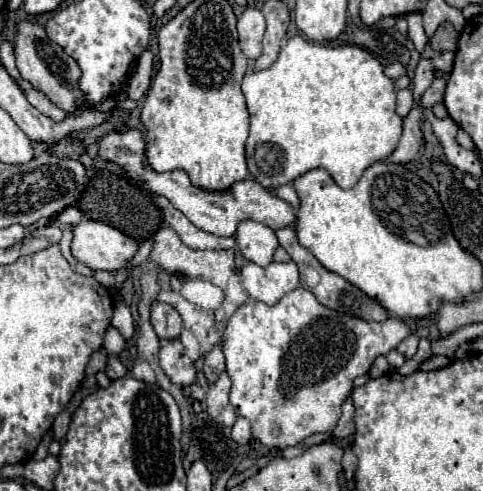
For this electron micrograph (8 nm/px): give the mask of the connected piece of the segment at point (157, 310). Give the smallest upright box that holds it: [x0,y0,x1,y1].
[150,301,182,339]

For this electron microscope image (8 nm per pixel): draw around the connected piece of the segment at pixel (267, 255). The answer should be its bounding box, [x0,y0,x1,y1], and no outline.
[234,221,278,267]

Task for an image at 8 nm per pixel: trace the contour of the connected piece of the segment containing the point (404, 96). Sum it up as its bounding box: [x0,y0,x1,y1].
[396,93,414,117]

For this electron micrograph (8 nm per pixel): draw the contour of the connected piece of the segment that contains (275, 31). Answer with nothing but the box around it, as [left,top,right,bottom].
[254,1,290,71]

